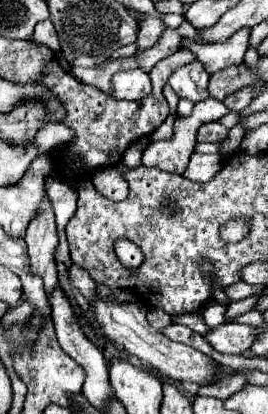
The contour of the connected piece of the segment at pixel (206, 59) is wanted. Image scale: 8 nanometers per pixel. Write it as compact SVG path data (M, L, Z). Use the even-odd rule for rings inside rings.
M249 29L237 31L227 41L221 43L191 43L189 39L181 39L181 43L187 45L197 55L199 63L205 67L209 75L231 65L241 65L243 55L247 51L247 41L249 41Z

